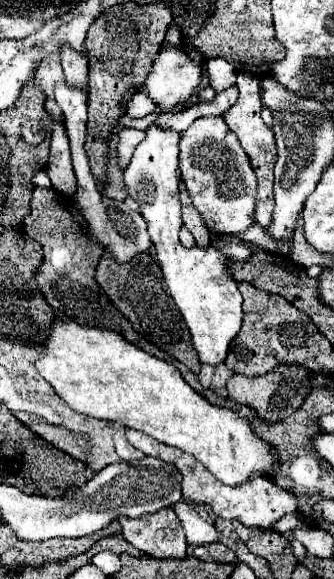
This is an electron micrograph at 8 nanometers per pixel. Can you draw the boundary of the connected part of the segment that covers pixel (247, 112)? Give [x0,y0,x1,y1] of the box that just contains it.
[224,73,278,227]

